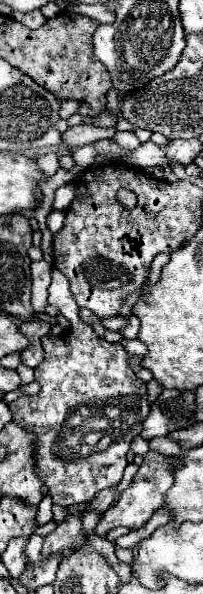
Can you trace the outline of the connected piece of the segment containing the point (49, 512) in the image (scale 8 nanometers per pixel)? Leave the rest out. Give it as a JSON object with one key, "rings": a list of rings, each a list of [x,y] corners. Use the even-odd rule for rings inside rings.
{"rings":[[[47,493],[43,497],[43,501],[39,503],[39,509],[37,509],[37,521],[39,525],[45,525],[53,519],[53,499],[51,499],[51,493]]]}

